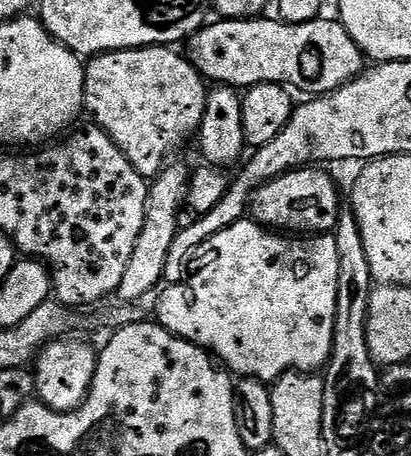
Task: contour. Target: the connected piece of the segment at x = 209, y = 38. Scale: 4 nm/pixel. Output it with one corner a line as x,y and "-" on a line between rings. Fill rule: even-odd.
251,18
249,20
215,19
207,23
199,32
195,32
188,41
188,59
194,69
202,75
203,81
214,86
225,86
235,90
254,88
258,84
281,84
295,93
307,92
307,97
326,96
343,88
350,80
357,80
364,71
364,57
348,30
337,19
319,18
286,24
277,18

